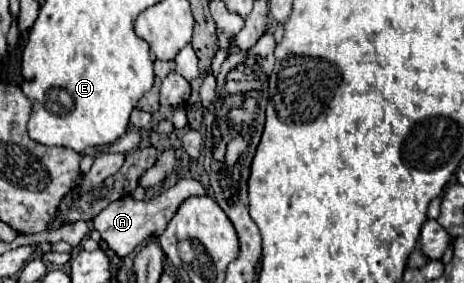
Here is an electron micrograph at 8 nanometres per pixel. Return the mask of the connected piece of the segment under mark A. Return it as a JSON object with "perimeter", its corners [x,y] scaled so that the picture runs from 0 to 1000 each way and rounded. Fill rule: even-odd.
{"perimeter":[[[403,629],[403,636],[386,636],[377,657],[356,671],[347,693],[338,693],[330,707],[317,707],[317,714],[295,714],[282,693],[274,693],[274,700],[261,700],[252,714],[239,714],[226,742],[218,742],[209,756],[209,770],[200,777],[200,806],[218,827],[218,841],[235,862],[235,876],[256,912],[269,912],[325,827],[343,834],[356,813],[356,799],[364,792],[364,777],[373,770],[373,756],[386,742],[390,714],[399,714],[399,700],[412,700],[412,693],[425,693],[425,686],[446,693],[446,664],[429,636]]]}

